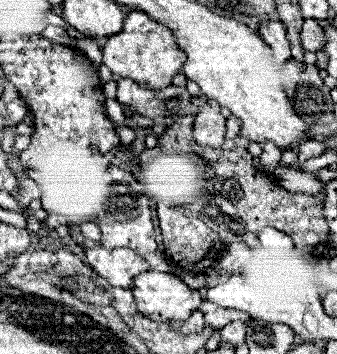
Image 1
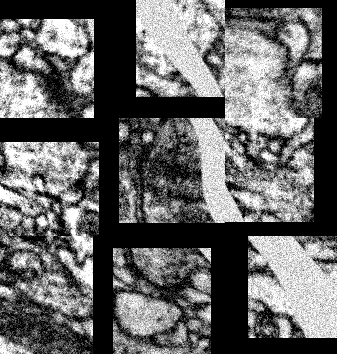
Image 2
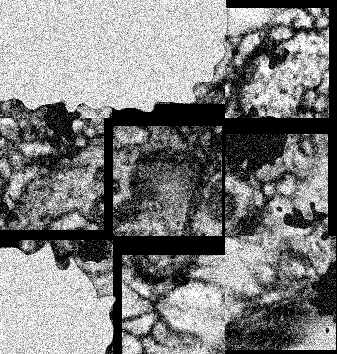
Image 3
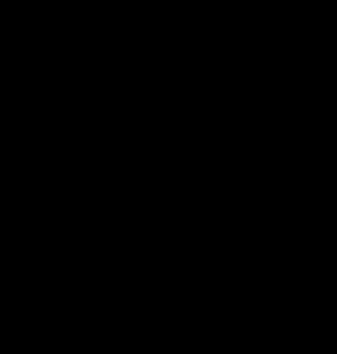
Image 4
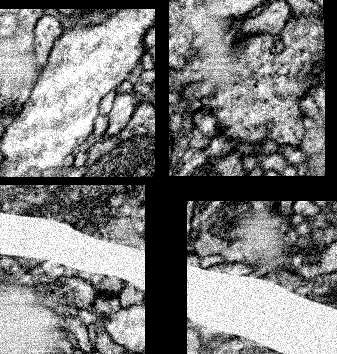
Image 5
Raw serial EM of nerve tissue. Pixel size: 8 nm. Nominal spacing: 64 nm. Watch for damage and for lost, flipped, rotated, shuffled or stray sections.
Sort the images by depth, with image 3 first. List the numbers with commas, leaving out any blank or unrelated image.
3, 1, 2, 5

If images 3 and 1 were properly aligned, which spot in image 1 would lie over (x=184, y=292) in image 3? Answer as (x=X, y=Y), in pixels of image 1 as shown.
(x=169, y=281)

